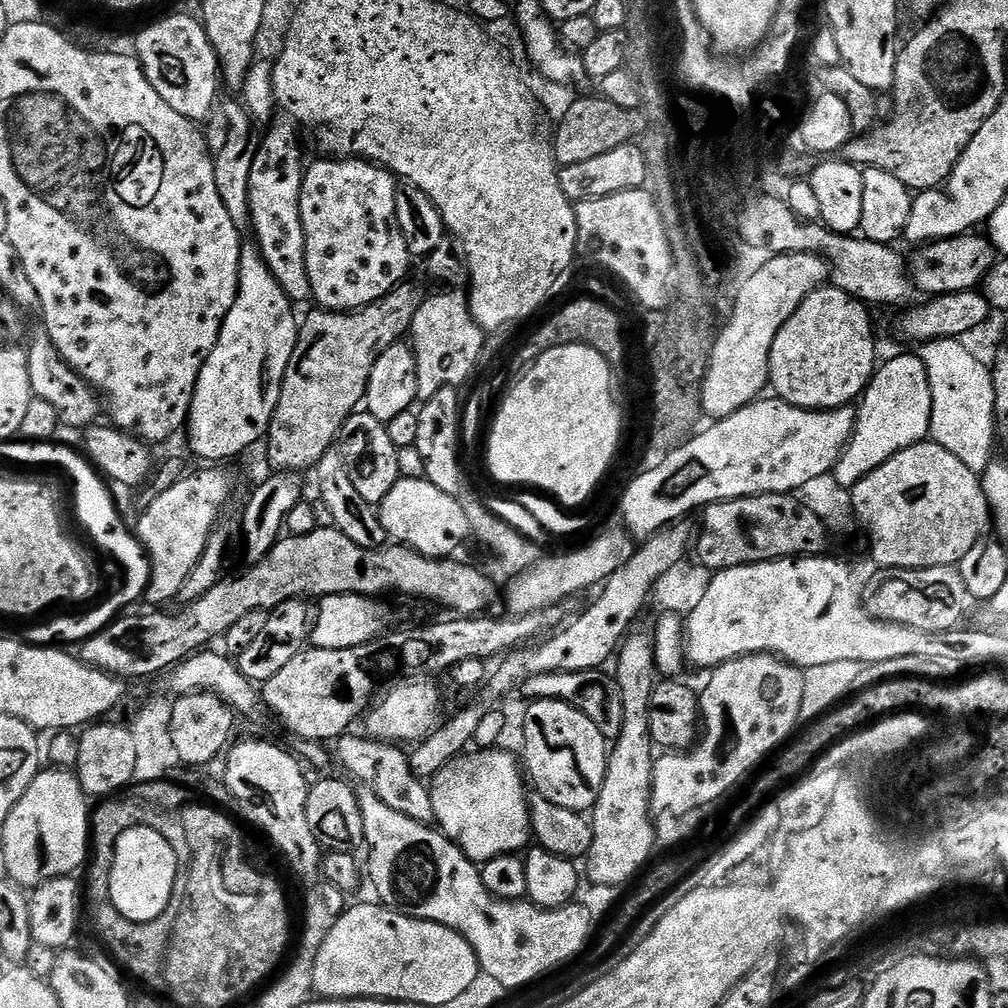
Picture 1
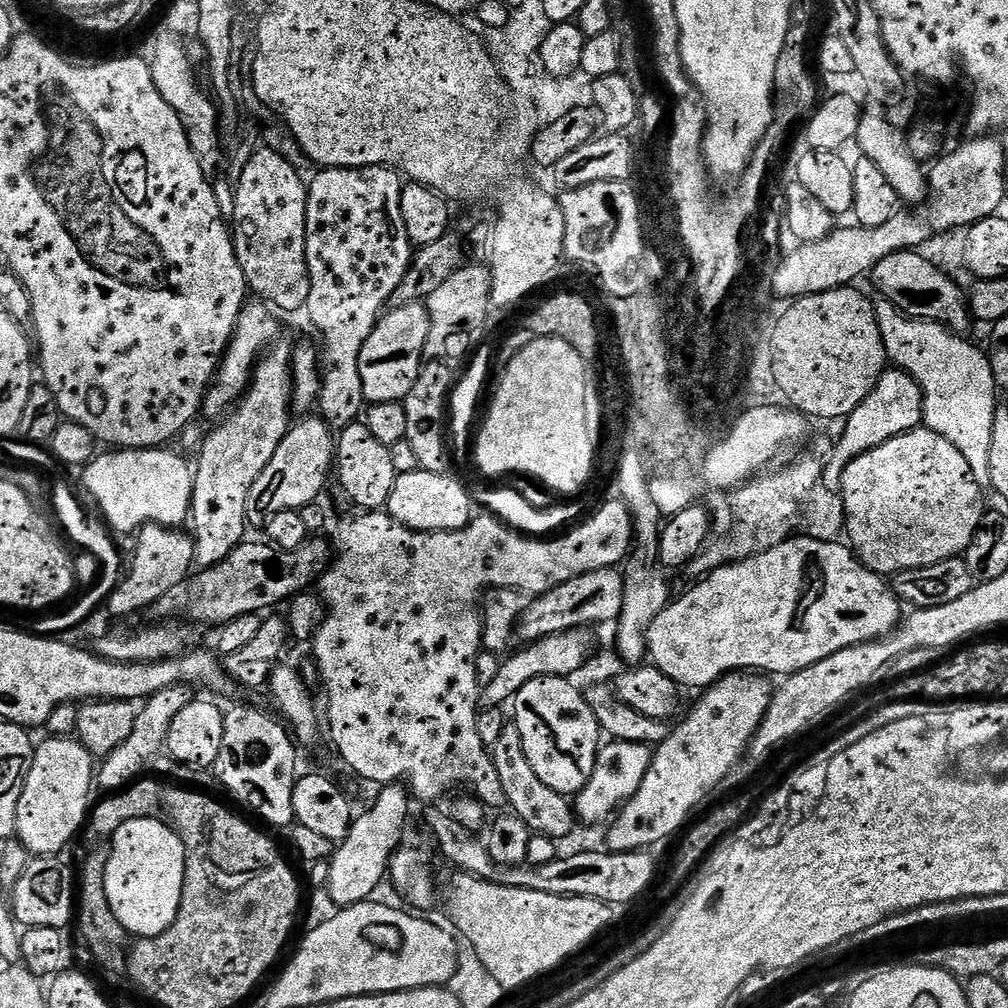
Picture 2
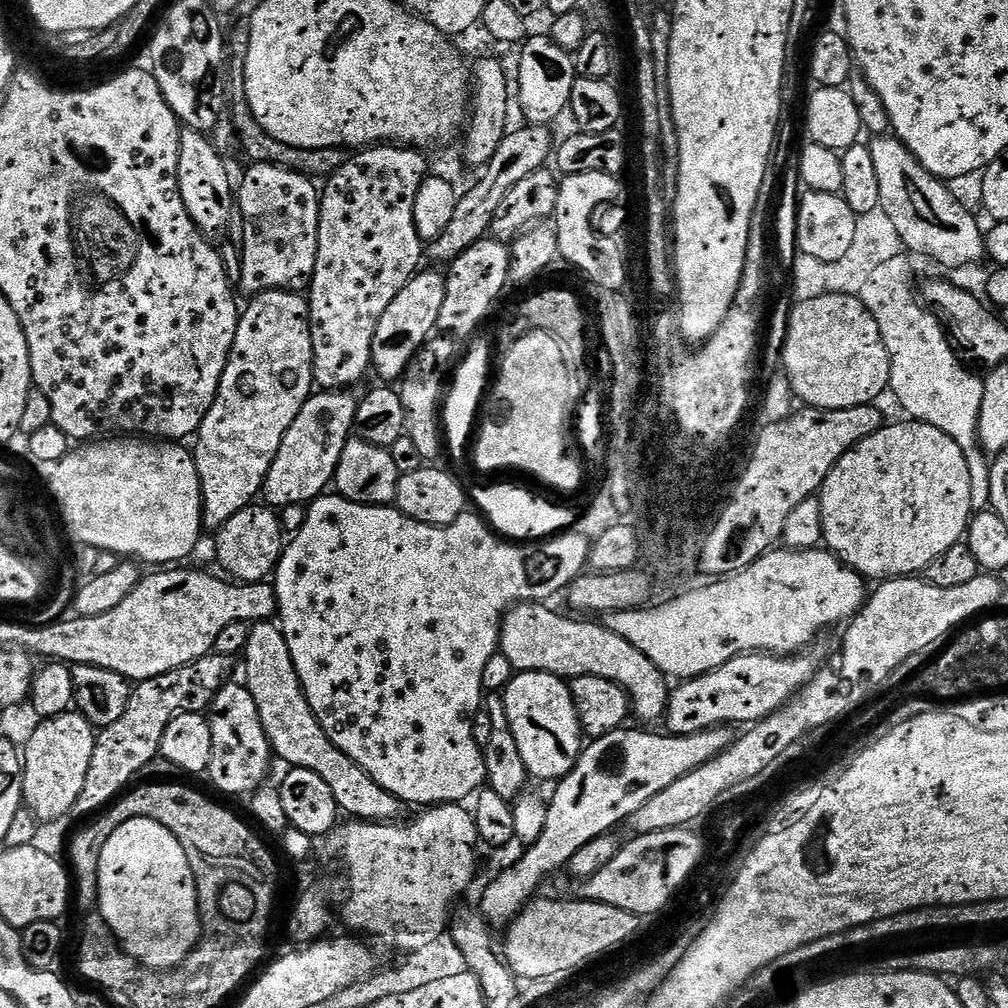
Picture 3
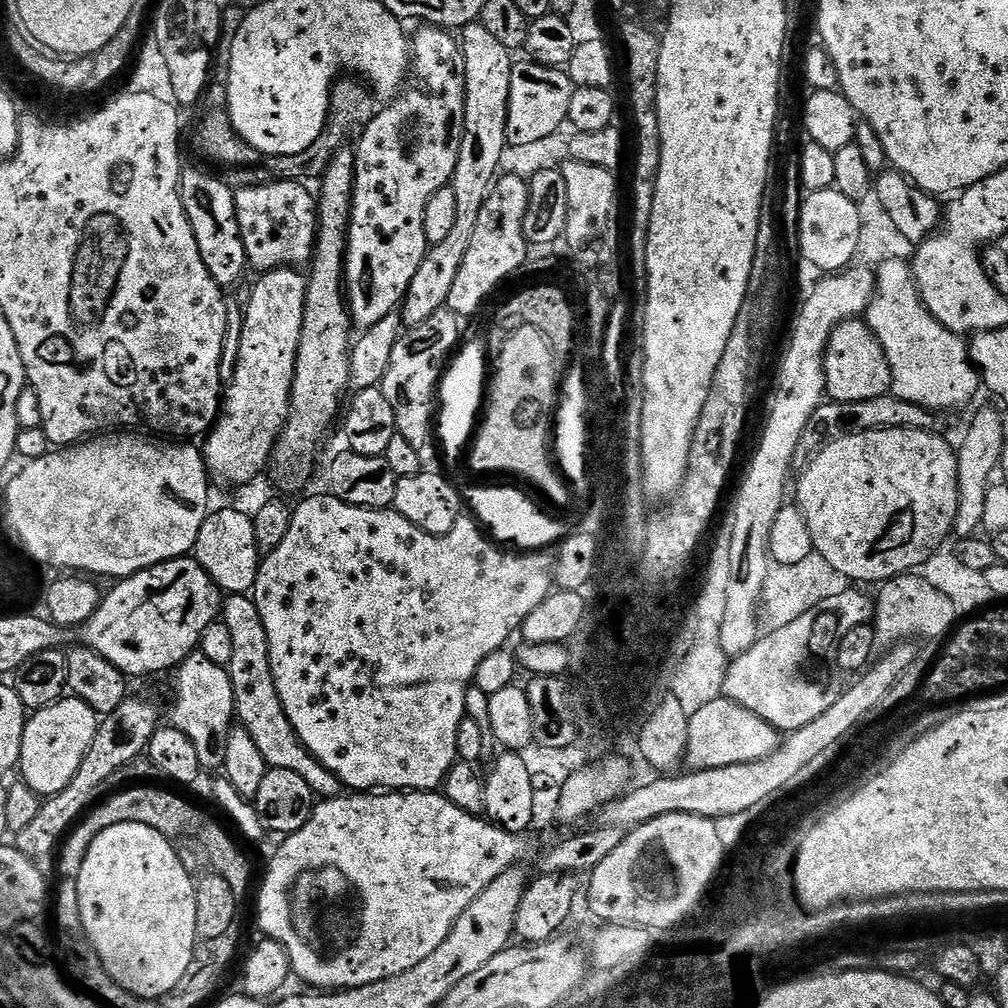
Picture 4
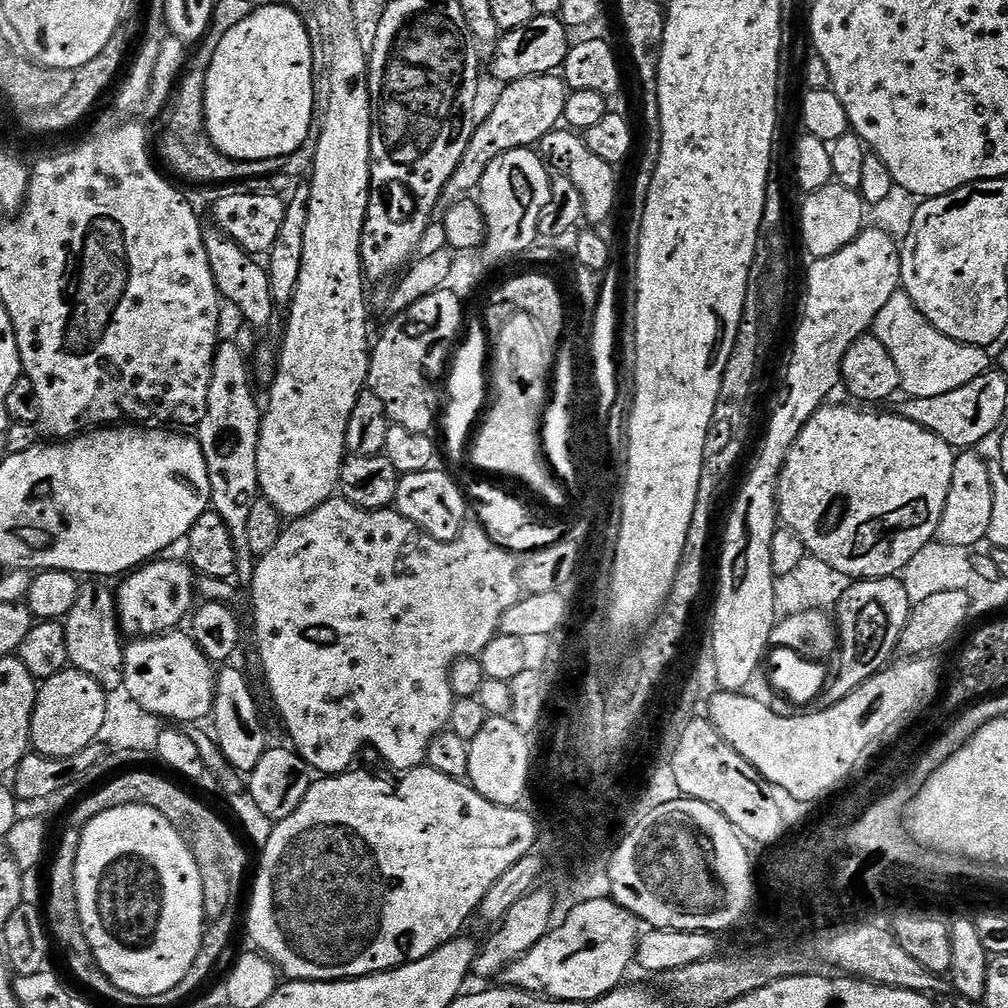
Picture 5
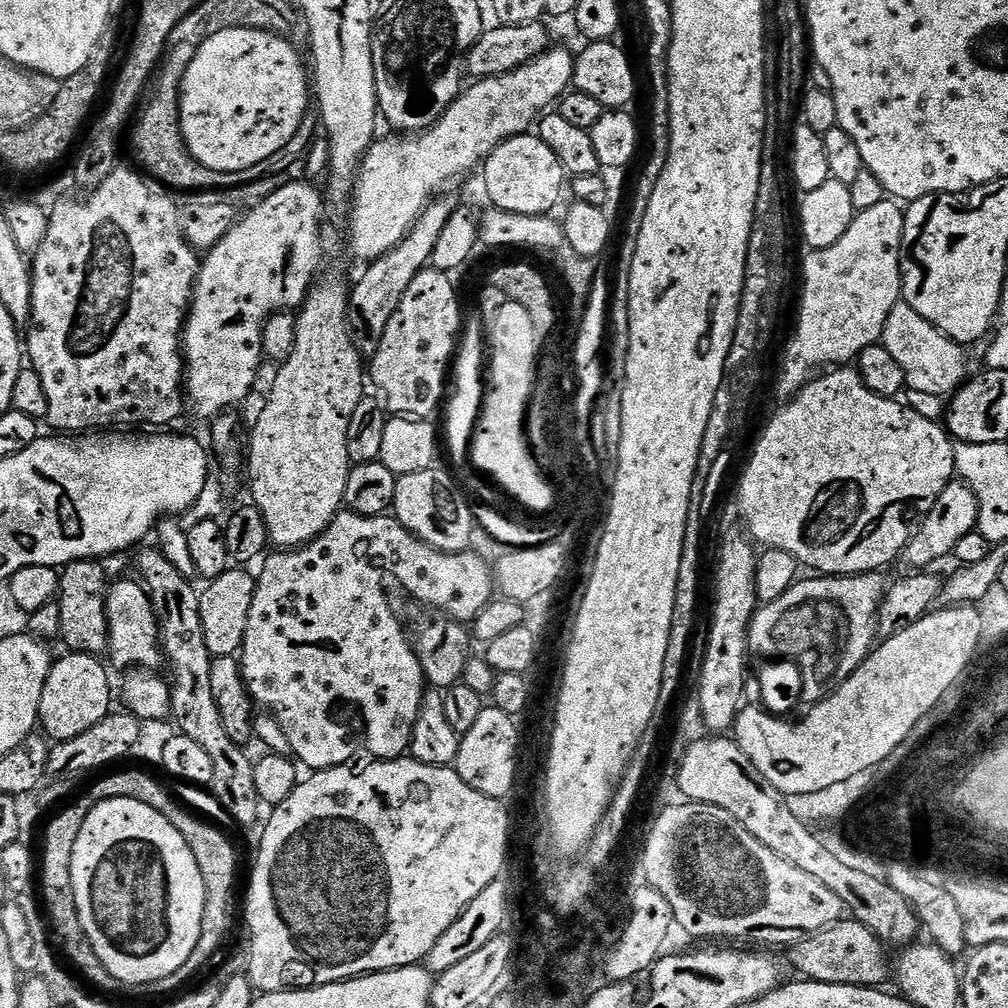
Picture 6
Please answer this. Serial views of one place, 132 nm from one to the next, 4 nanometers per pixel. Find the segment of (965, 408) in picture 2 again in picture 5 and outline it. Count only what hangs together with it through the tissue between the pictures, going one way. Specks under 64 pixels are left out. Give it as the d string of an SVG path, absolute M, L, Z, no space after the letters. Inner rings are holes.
M897 290L890 302L886 302L882 310L878 310L874 334L882 342L882 346L890 350L890 358L894 358L894 366L898 366L903 395L914 400L950 394L950 390L958 390L958 386L974 382L974 378L990 368L988 348L979 348L977 344L963 344L939 332L902 290Z

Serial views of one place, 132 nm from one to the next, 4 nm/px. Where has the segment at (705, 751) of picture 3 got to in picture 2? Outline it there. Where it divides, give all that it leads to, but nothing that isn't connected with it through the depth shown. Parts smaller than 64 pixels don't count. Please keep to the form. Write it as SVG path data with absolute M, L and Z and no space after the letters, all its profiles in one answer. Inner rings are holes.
M609 739L601 743L600 750L596 753L594 774L590 774L590 782L586 782L584 789L574 797L575 815L588 824L596 824L604 819L607 821L635 794L638 786L642 786L642 778L646 778L652 753L653 749L649 745L634 741Z

